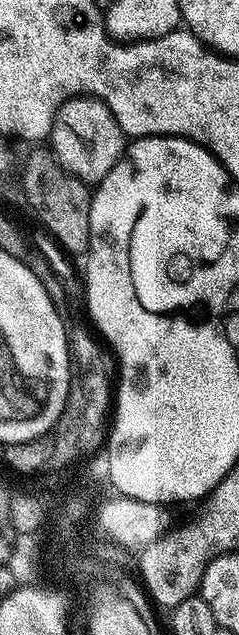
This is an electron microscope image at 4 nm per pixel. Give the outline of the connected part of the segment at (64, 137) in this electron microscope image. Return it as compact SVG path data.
M72 96L58 107L48 137L48 147L64 171L71 172L87 186L96 186L116 166L125 152L128 140L120 122L105 100L93 96Z

